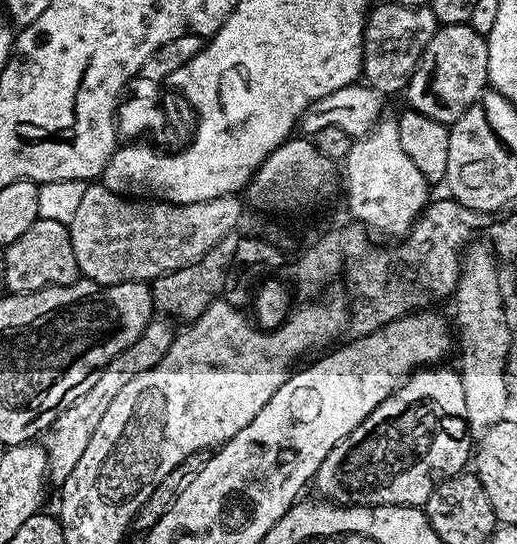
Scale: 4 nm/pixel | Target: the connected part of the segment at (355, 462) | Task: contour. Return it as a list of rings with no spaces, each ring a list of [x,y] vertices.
[[[455,367],[439,368],[413,372],[400,387],[393,390],[390,398],[386,398],[386,402],[382,402],[377,406],[355,430],[350,434],[346,434],[346,438],[342,438],[342,442],[338,442],[338,446],[334,446],[334,450],[330,450],[330,454],[326,454],[322,466],[314,477],[314,488],[316,484],[317,490],[324,495],[321,497],[325,501],[345,506],[350,504],[401,504],[407,508],[414,508],[422,506],[428,501],[435,485],[441,484],[448,476],[457,476],[458,473],[469,467],[470,440],[468,444],[468,432],[470,433],[470,425],[466,419],[466,394],[462,390],[462,378]]]

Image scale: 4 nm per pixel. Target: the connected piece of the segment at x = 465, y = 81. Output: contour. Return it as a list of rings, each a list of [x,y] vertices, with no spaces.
[[[468,23],[445,24],[437,27],[434,38],[426,46],[418,66],[412,72],[412,77],[406,89],[407,107],[418,114],[426,114],[426,118],[434,118],[434,122],[442,122],[449,126],[456,124],[466,110],[489,87],[488,82],[488,41],[474,31]]]

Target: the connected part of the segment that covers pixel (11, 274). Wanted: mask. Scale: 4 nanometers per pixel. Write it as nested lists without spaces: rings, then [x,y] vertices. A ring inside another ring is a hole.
[[[36,220],[22,238],[7,245],[3,251],[6,254],[6,289],[9,293],[61,288],[81,279],[78,258],[74,258],[74,242],[68,233],[68,225],[62,222]]]

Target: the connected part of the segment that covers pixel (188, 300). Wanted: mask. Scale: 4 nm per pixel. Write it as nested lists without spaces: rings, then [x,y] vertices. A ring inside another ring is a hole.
[[[236,232],[226,234],[222,242],[218,242],[210,251],[202,254],[202,258],[198,258],[195,264],[187,264],[151,281],[153,309],[168,318],[177,316],[178,319],[184,320],[183,322],[197,320],[223,293],[228,267],[239,241],[240,236]]]

